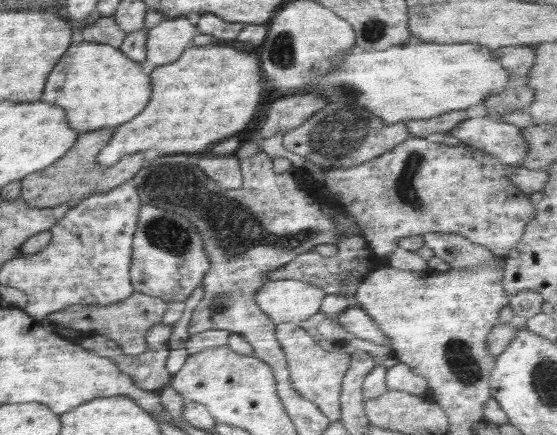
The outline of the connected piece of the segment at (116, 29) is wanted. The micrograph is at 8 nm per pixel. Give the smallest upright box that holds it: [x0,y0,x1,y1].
[77,16,126,49]

